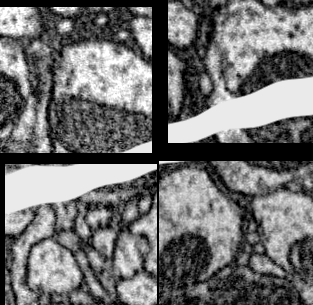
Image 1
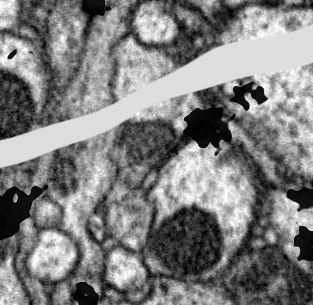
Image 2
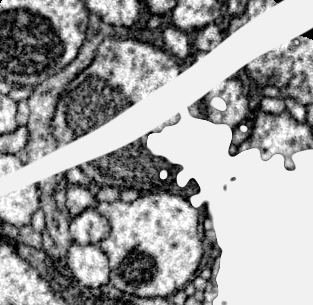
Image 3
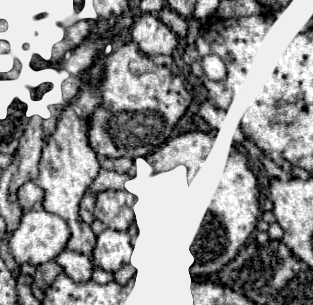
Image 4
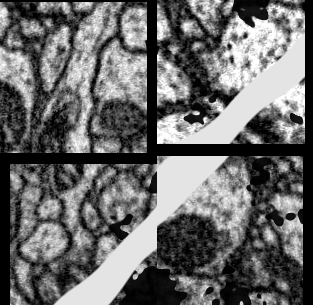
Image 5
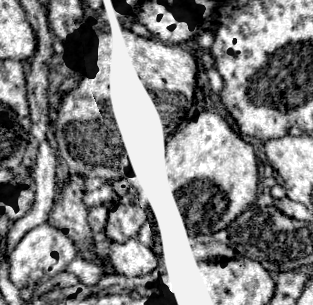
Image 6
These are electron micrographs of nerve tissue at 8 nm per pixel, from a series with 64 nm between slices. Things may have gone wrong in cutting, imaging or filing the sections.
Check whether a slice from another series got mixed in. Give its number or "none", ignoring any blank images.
none

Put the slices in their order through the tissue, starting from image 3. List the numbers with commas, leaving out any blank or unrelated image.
3, 1, 6, 4, 2, 5

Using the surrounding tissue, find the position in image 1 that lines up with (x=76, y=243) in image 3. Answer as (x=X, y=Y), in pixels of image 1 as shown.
(x=125, y=282)

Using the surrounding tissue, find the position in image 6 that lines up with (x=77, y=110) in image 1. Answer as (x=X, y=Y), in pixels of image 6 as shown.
(x=74, y=129)

